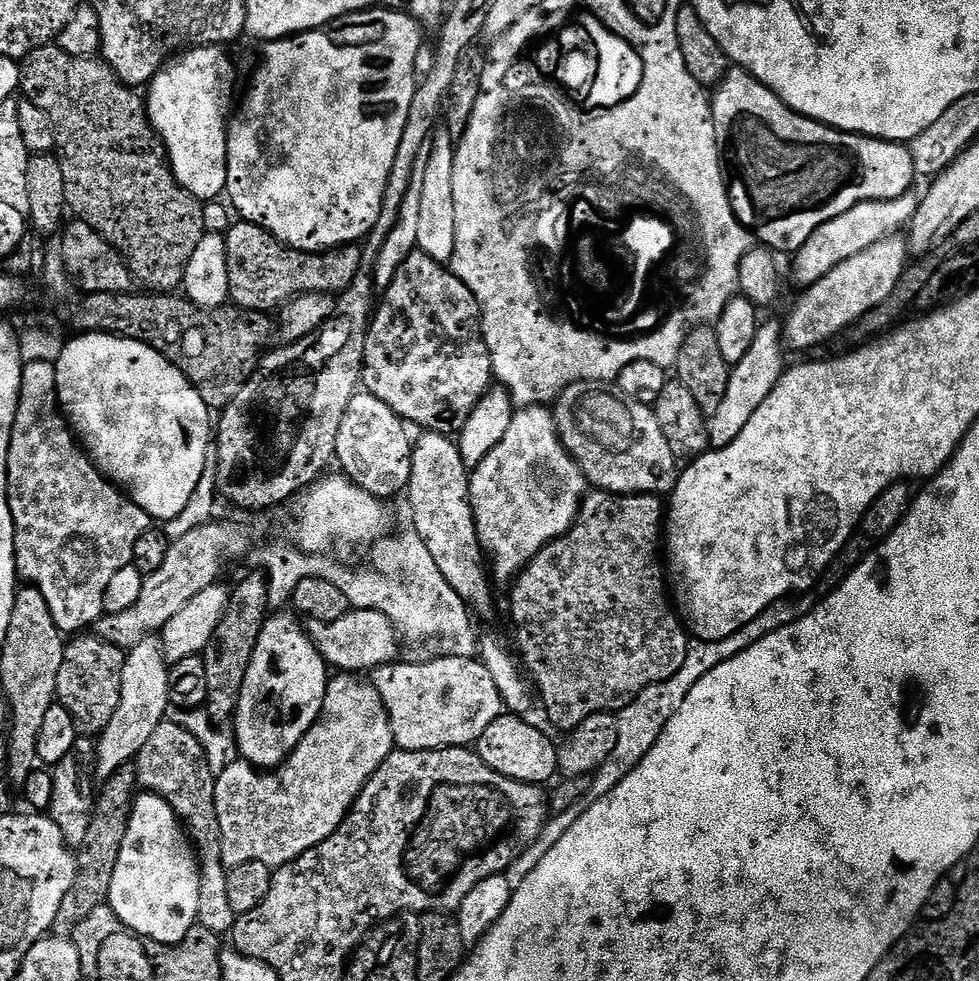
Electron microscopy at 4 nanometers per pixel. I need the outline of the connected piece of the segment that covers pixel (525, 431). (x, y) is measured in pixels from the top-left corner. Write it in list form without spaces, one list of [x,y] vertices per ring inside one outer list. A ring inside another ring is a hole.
[[[537,406],[535,408],[521,408],[515,413],[510,422],[510,426],[506,430],[506,434],[502,434],[502,442],[498,442],[498,446],[494,446],[494,450],[490,450],[490,454],[486,454],[486,458],[482,458],[482,462],[477,468],[471,469],[470,479],[468,481],[468,497],[472,503],[472,513],[474,514],[474,522],[478,530],[478,538],[480,546],[484,549],[487,559],[490,561],[491,571],[500,580],[515,581],[523,568],[528,567],[528,563],[532,561],[542,549],[550,542],[554,542],[559,536],[565,536],[572,529],[572,523],[576,520],[576,515],[580,513],[580,505],[584,503],[585,496],[590,491],[588,479],[585,478],[582,469],[576,465],[576,459],[565,448],[564,443],[560,440],[560,436],[556,433],[556,417],[547,407]]]

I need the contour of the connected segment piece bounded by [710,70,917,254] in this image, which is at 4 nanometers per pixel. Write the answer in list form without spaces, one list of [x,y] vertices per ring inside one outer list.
[[[743,70],[729,71],[728,75],[719,84],[715,85],[710,99],[712,102],[712,121],[714,122],[716,145],[720,151],[723,167],[726,169],[726,183],[728,196],[732,200],[732,212],[736,215],[737,222],[742,227],[751,230],[755,239],[773,253],[788,252],[788,254],[795,254],[810,238],[812,232],[818,230],[823,223],[838,218],[840,214],[845,214],[848,210],[853,209],[854,206],[858,206],[859,203],[866,203],[867,200],[898,199],[899,196],[907,193],[912,188],[912,180],[917,179],[912,153],[903,143],[895,140],[876,140],[873,136],[860,136],[857,132],[840,132],[837,128],[829,128],[827,124],[819,124],[817,120],[798,114],[793,108],[786,106],[767,86],[754,79],[749,72]]]

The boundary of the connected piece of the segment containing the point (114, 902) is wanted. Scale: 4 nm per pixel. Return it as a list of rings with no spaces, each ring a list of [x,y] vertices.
[[[139,793],[128,816],[126,836],[114,868],[108,906],[116,920],[131,933],[151,939],[163,947],[177,947],[197,925],[198,893],[200,891],[200,862],[192,842],[184,833],[176,812],[165,800],[152,793]]]

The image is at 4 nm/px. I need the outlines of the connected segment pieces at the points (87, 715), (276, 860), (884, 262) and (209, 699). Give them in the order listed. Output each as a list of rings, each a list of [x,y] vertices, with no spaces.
[[[80,634],[65,643],[62,670],[58,670],[56,698],[70,718],[74,718],[77,737],[99,737],[110,718],[114,718],[114,710],[118,710],[122,698],[125,655],[125,649],[99,640],[94,634]]]
[[[336,674],[329,679],[318,718],[278,770],[261,770],[247,760],[237,758],[216,777],[218,818],[214,824],[222,834],[218,860],[225,869],[242,866],[242,862],[266,862],[273,866],[289,864],[306,850],[326,842],[326,838],[330,838],[348,817],[374,770],[378,770],[394,750],[386,706],[376,687],[360,680],[363,679],[356,674]]]
[[[903,235],[888,236],[835,266],[820,281],[805,287],[800,292],[802,294],[797,298],[788,321],[783,321],[783,343],[796,352],[816,348],[819,344],[827,345],[833,336],[837,336],[844,328],[849,328],[870,310],[886,302],[886,298],[890,298],[904,273],[908,255],[908,245]]]
[[[263,575],[248,576],[235,589],[231,589],[228,609],[214,630],[214,638],[204,647],[203,658],[206,666],[206,711],[216,726],[224,726],[236,715],[238,698],[242,694],[242,682],[254,654],[254,646],[264,629],[264,621],[269,619],[267,602],[267,579]]]

